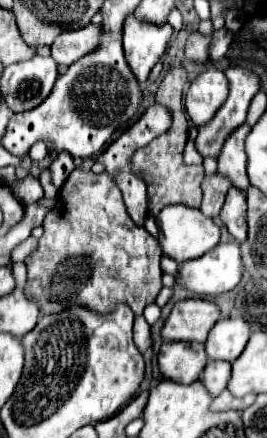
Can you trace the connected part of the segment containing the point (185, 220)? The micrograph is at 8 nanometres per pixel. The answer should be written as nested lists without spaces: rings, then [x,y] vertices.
[[[166,206],[156,216],[156,224],[158,224],[158,242],[162,252],[170,256],[172,260],[176,260],[178,264],[192,258],[200,258],[202,254],[206,254],[208,250],[212,250],[212,246],[220,242],[220,228],[196,208]]]

